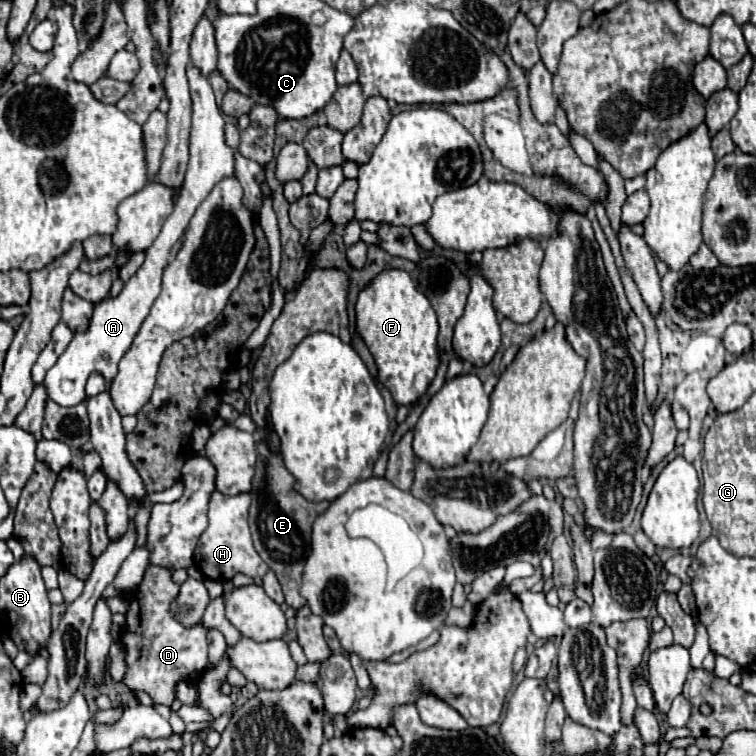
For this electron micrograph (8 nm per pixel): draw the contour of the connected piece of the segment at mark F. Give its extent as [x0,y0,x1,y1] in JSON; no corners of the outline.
[356,269,440,405]

